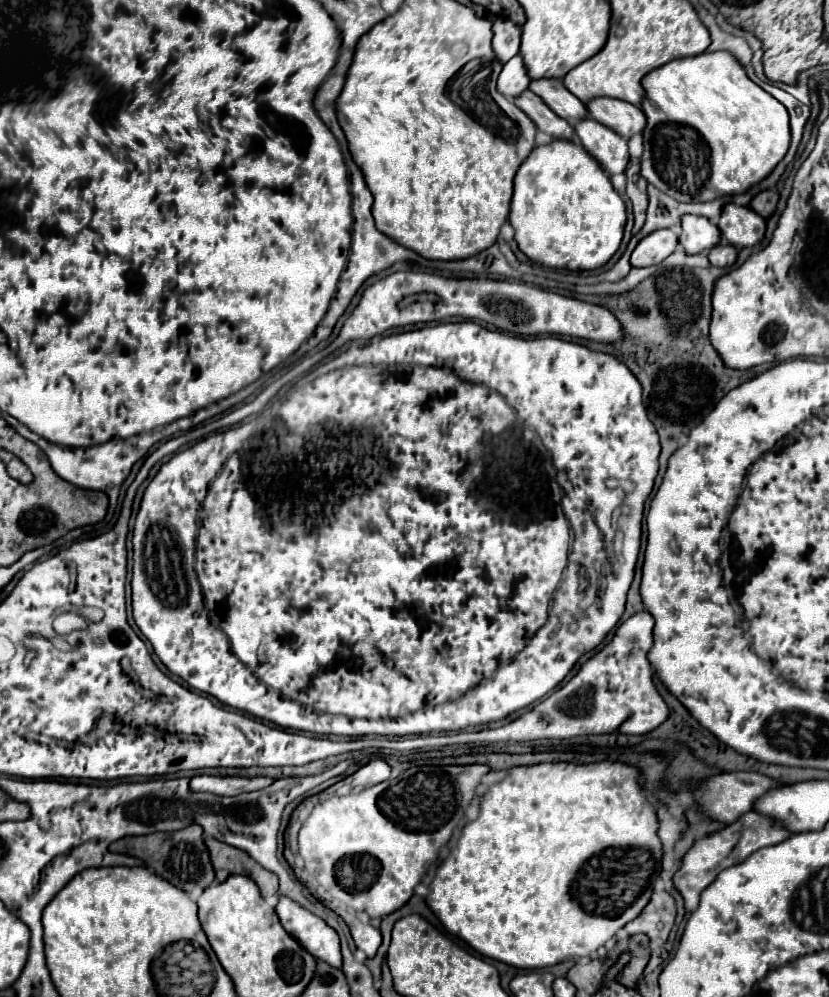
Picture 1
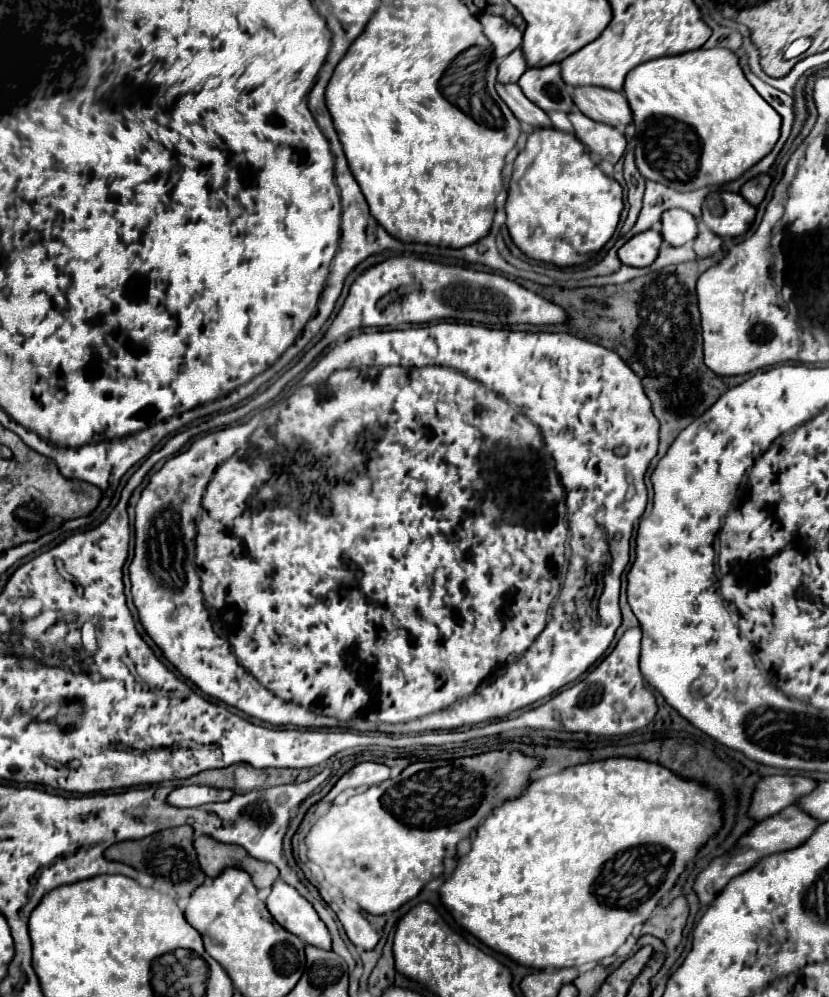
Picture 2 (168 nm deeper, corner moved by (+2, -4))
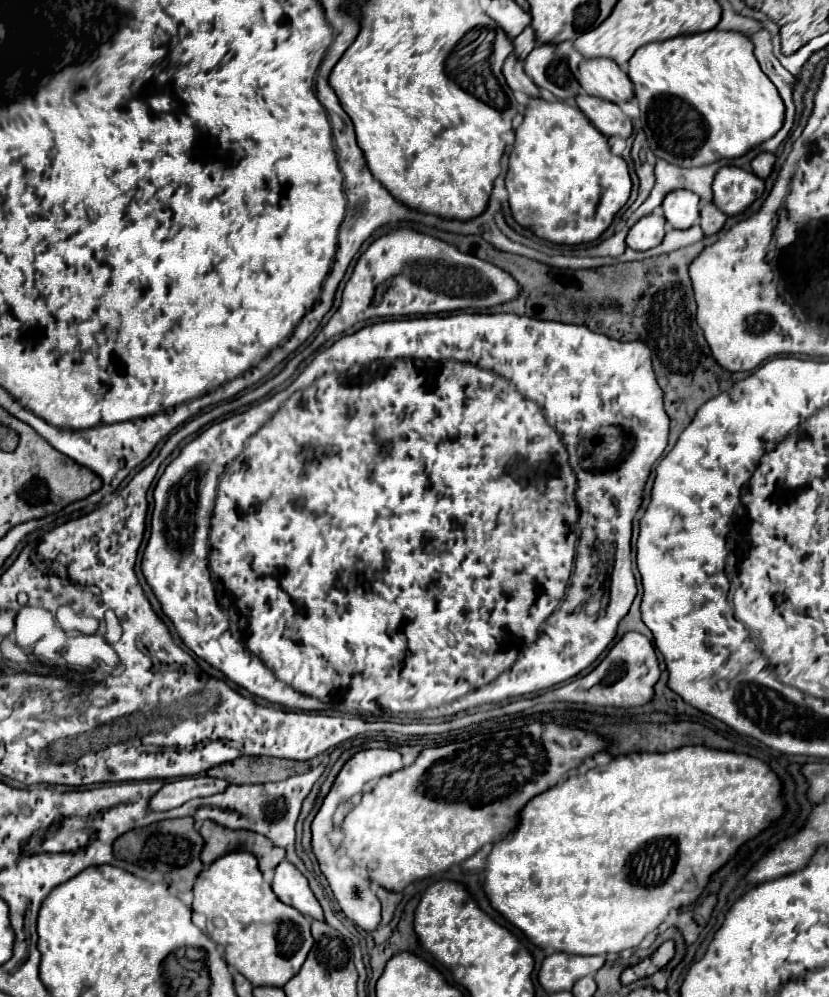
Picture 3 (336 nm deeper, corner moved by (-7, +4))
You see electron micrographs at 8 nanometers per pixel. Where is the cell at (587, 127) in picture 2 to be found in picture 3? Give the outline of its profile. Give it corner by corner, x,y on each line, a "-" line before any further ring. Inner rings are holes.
581,94
577,96
577,106
605,136
613,136
613,134
621,138
631,136
633,132
631,120
621,112
617,104
589,96
589,94

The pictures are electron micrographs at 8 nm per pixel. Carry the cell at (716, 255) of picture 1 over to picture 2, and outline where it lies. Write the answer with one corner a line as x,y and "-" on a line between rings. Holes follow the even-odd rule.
702,230
694,242
694,250
700,258
710,258
710,256
718,256
722,250
722,238
712,234
710,230

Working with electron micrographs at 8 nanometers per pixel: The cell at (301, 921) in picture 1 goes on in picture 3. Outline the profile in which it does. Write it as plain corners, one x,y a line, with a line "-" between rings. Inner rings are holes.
283,860
275,868
275,878
273,878
273,892
281,902
301,910
301,914
311,916
311,918
321,918
323,920
323,910
311,892
307,878
287,860

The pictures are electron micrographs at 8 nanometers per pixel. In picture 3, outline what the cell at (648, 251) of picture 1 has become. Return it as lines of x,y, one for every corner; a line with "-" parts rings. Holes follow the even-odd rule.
653,210
643,216
627,234
627,246
633,250
649,250
661,242
665,236
665,216
661,210

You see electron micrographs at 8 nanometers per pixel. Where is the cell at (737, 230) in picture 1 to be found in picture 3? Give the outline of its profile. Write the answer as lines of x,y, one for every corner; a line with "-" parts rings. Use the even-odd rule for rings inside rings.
723,166
713,180
713,202
725,214
739,214
763,194
763,180
737,166

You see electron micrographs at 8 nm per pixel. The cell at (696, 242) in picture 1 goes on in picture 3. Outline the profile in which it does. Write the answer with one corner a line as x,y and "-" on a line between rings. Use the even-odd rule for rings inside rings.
673,190
661,204
667,222
673,228
689,228
699,218
699,196
691,190

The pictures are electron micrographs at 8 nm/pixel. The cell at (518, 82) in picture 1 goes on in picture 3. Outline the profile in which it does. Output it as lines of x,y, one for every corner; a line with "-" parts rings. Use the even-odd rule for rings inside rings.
527,26
515,40
513,40
513,46
515,46
515,54
525,60
527,54
537,46
537,40
535,40
535,32
531,26

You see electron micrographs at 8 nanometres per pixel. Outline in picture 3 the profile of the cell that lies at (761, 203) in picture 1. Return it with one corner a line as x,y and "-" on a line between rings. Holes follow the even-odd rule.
761,152
759,156
753,158
751,162
751,170
759,176
759,178
767,178
771,168
773,168
773,162
775,162
775,154
771,152

